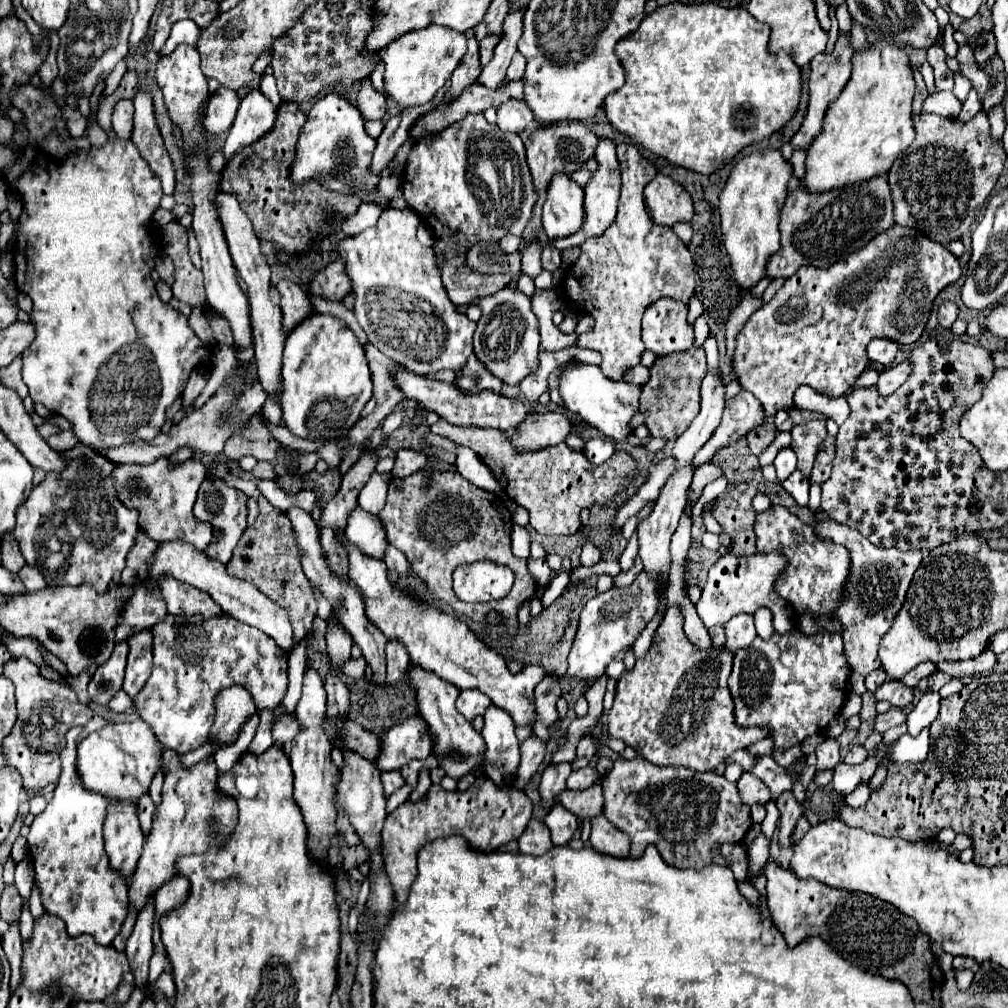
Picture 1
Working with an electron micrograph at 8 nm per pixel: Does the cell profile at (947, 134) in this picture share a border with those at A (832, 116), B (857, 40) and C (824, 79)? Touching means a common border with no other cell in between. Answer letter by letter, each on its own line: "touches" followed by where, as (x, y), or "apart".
A: touches (906, 147)
B: apart
C: apart

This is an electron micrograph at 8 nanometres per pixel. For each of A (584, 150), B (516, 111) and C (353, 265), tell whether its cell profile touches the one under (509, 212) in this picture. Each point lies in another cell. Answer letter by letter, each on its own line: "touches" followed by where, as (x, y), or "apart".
A: touches (531, 177)
B: touches (506, 131)
C: touches (445, 288)

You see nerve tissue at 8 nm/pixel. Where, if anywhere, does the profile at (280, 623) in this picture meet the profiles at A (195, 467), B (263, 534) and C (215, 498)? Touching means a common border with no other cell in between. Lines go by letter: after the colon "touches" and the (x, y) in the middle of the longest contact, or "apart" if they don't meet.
A: touches (185, 541)
B: touches (267, 597)
C: touches (214, 559)

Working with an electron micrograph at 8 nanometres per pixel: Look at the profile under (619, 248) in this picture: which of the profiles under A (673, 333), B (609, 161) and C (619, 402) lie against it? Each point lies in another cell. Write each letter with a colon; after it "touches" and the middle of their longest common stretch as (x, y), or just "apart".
A: touches (647, 308)
B: touches (617, 202)
C: touches (608, 377)

